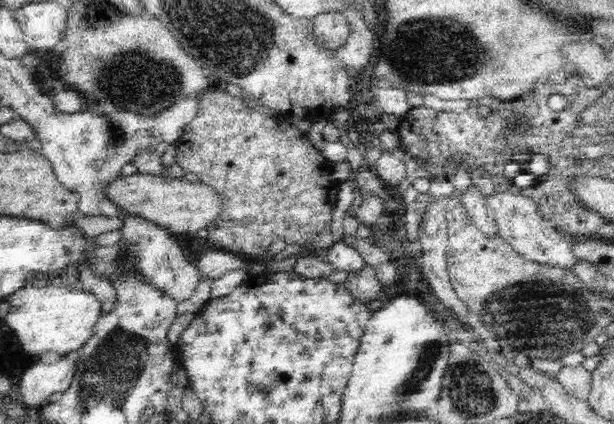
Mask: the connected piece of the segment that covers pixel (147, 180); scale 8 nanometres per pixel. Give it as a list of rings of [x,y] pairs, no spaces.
[[[133,174],[127,178],[117,178],[105,188],[105,196],[125,214],[145,218],[171,234],[199,234],[223,210],[223,202],[211,186],[157,174]]]

